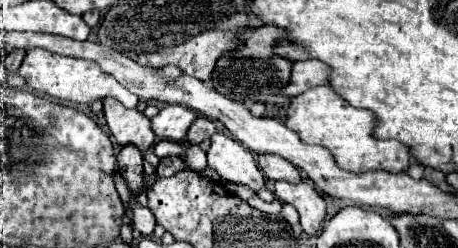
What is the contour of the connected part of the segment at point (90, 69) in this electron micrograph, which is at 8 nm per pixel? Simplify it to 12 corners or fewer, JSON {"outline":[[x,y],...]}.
{"outline":[[26,51],[18,73],[32,89],[86,105],[114,97],[136,107],[94,61]]}

